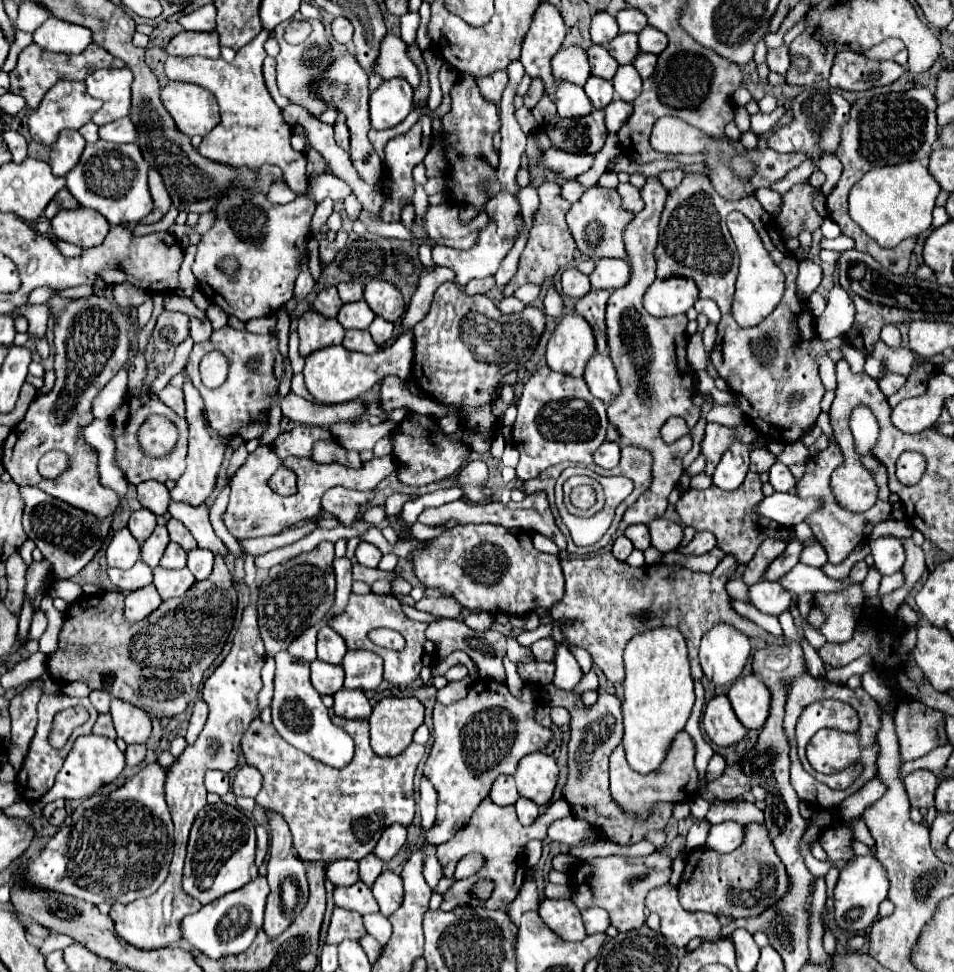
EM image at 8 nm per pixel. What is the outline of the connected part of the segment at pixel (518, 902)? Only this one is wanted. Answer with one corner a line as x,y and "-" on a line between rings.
530,879
530,881
526,881
526,883
520,887
518,897
506,907
506,913
508,913
508,917
518,925
522,913
526,913
526,911
536,911
536,909
538,909
538,901
540,901
540,897
538,897
538,885
536,885
536,881

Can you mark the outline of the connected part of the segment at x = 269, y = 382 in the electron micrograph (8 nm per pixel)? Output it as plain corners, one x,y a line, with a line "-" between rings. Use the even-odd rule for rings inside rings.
226,325
218,331
214,331
208,341
194,345
192,357
188,359
186,373
204,399
206,419
208,419
210,427
216,429
220,435
238,435
240,427
248,425
250,421
268,417
266,395
270,391
276,391
280,385
280,379
282,379
282,355
278,351
278,339
274,333
254,335
254,333
248,333
246,329
236,331
-
210,351
220,351
228,359
228,379
218,389
208,389
198,377
198,363
-
254,359
258,361
258,367
248,369
248,363

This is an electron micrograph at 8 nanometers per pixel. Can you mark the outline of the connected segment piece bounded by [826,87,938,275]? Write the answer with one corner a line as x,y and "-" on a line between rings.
912,87
902,93
884,93
878,97
862,97
854,101
852,111
850,111
850,121
842,129
842,143
838,149
838,159
844,165
842,177
838,185
832,189
832,193
826,199
826,209
828,215
838,223
844,235
852,237
856,243
858,251
866,251
872,255
882,267
890,269
896,275
908,273
908,261
914,251
916,239
904,239
900,245
894,249
884,249
880,247
874,239
870,239
848,215
848,193
856,181
864,177
872,167
878,165
894,165
900,161
910,161
910,159
924,159
932,151
932,143
938,137
936,129
936,97
928,87

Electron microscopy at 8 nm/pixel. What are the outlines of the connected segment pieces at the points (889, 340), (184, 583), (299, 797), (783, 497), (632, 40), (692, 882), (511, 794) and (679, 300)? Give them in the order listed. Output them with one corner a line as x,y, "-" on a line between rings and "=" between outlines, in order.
884,325
880,339
890,347
900,347
900,331
894,325
=
156,567
154,569
154,587
158,589
162,599
168,597
178,597
182,593
186,593
186,589
190,589
190,585
194,583
194,575
190,573
188,567
184,569
164,569
164,567
=
332,715
342,729
352,729
356,753
344,769
332,769
288,745
272,725
254,719
242,737
246,763
254,765
264,781
256,803
280,815
292,833
292,845
302,861
334,863
342,857
360,861
372,853
382,831
392,823
410,825
414,819
414,769
424,757
424,745
412,743
404,753
382,759
370,749
370,727
366,719
344,719
=
774,493
770,497
764,497
764,501
754,507
754,513
784,527
794,527
796,523
802,523
804,517
818,505
820,501
816,499
800,499
798,495
790,493
=
618,33
612,41
610,41
610,53
612,57
620,63
632,63
634,57
638,55
638,35
636,33
=
748,823
744,829
744,843
732,853
720,855
702,847
686,855
686,867
678,883
678,897
684,909
740,919
760,915
760,911
784,897
788,889
786,869
772,847
766,827
760,823
=
500,775
496,777
494,785
492,785
492,791
490,791
490,797
496,805
500,807
506,807
506,805
514,805
516,799
520,797
518,791
516,791
516,785
514,785
514,777
510,775
=
668,277
656,279
644,295
644,307
654,317
670,317
686,313
698,299
698,289
692,279

